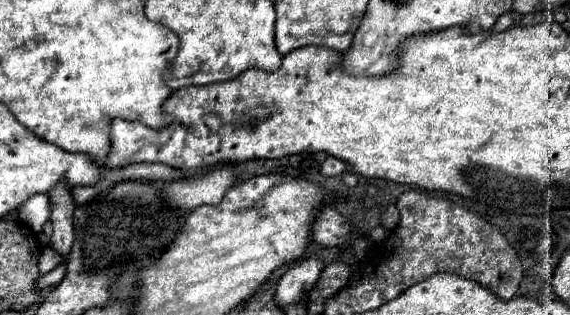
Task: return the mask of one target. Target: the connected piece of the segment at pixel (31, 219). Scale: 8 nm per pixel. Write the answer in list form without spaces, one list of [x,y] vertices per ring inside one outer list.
[[[33,194],[19,206],[19,218],[37,234],[43,230],[43,224],[49,220],[49,212],[51,206],[47,194]]]

